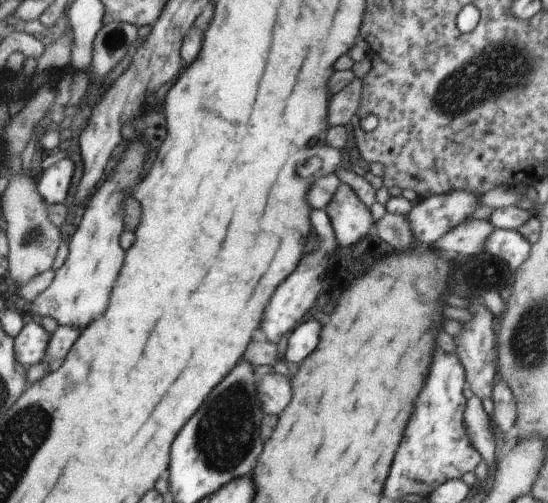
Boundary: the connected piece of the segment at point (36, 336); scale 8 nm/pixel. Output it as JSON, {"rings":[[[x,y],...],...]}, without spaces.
{"rings":[[[28,321],[26,328],[17,336],[19,359],[28,367],[47,358],[53,334],[40,323]]]}

